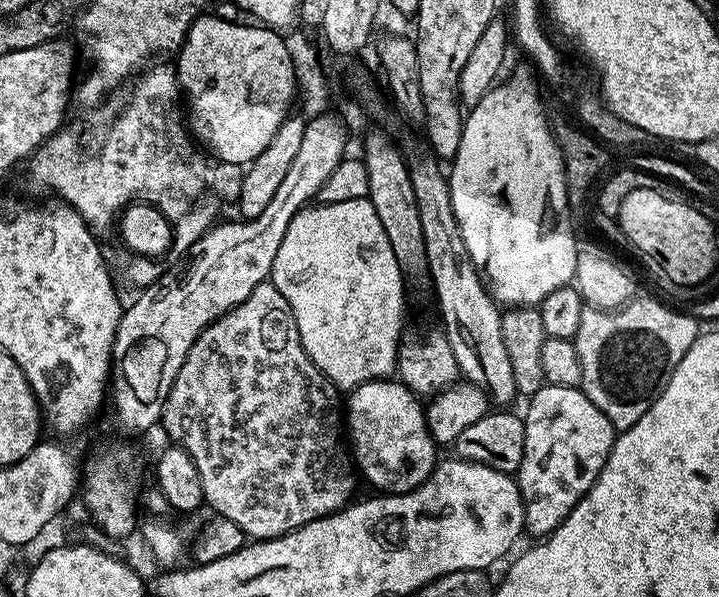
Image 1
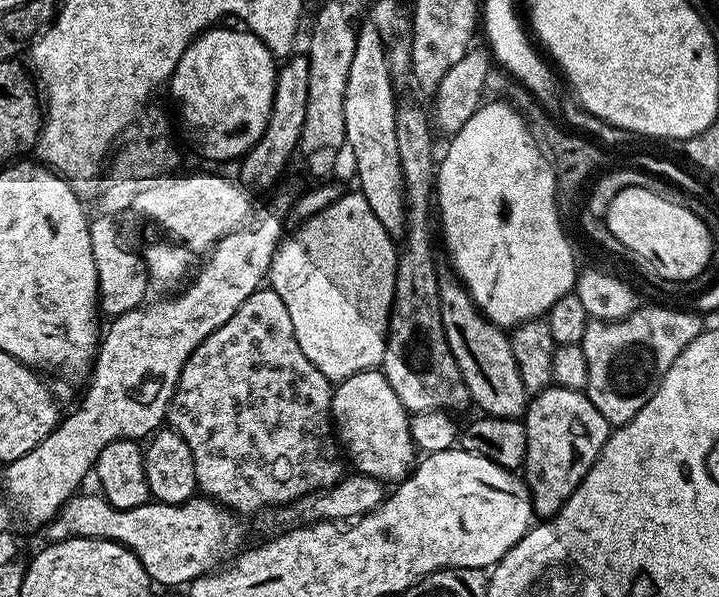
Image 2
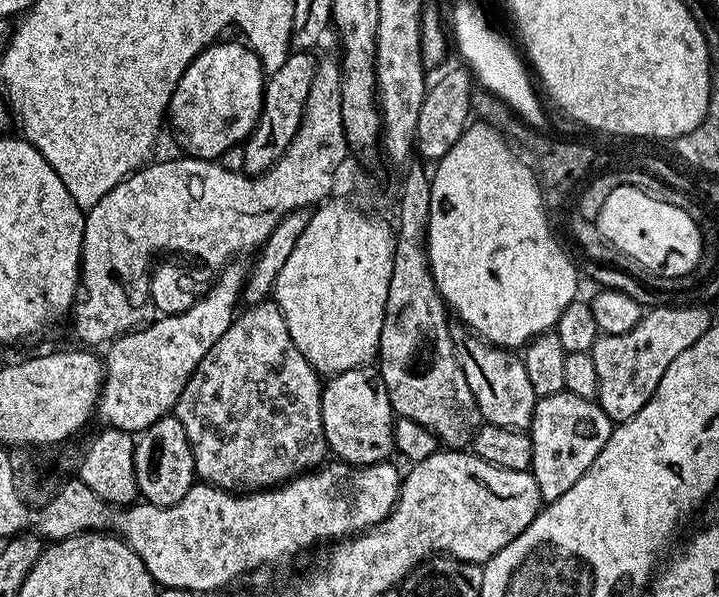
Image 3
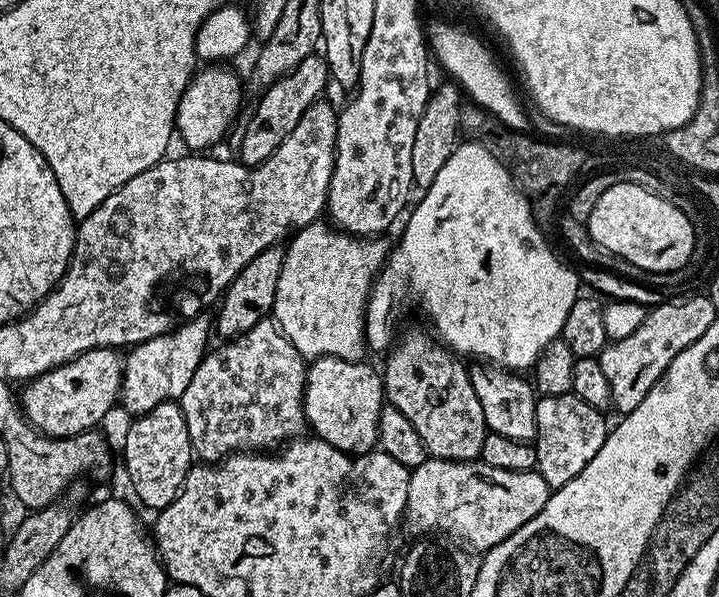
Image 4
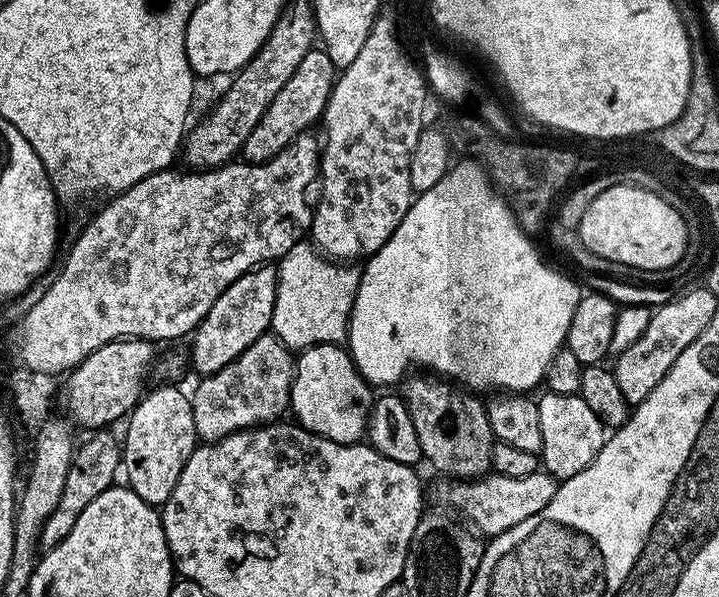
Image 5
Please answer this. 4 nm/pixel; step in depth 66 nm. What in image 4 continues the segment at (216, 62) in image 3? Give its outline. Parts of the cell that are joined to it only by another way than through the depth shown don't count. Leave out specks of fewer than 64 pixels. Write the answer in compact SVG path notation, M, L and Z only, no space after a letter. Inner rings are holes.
M204 66L188 81L186 90L178 102L176 132L184 139L185 149L200 154L211 144L216 144L228 132L228 127L240 112L240 80L228 66Z

